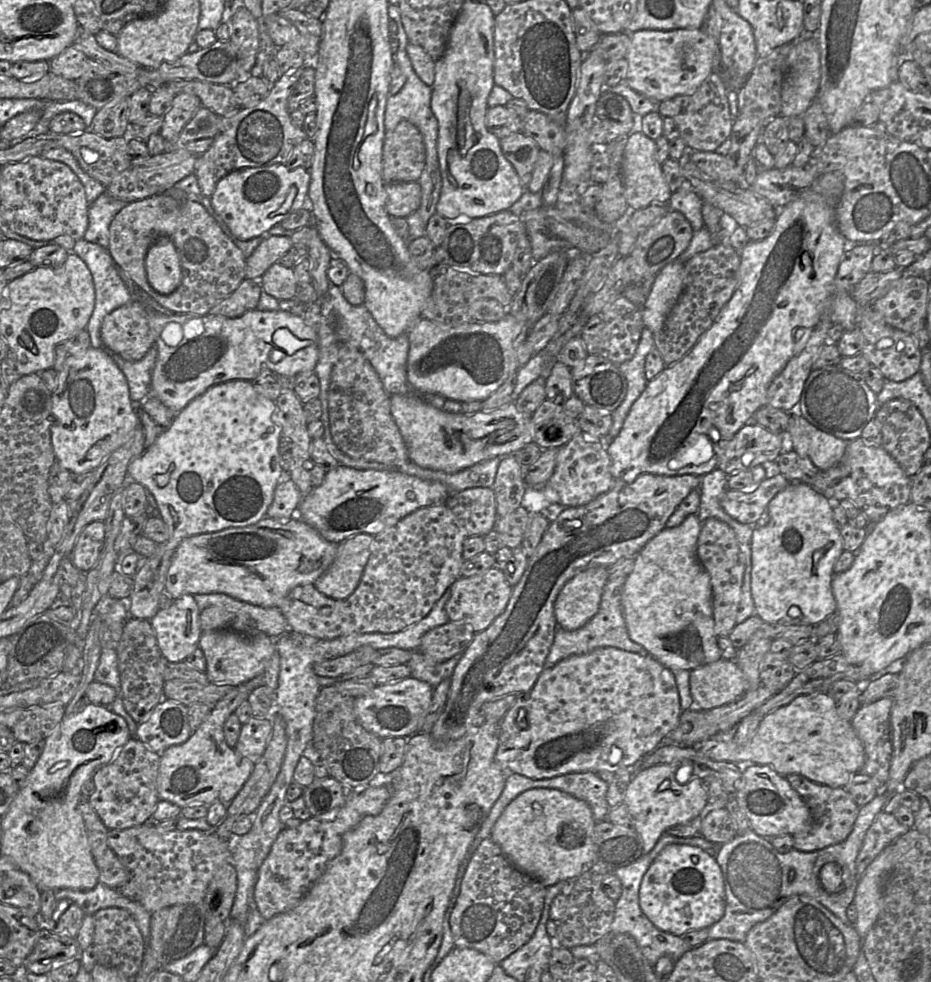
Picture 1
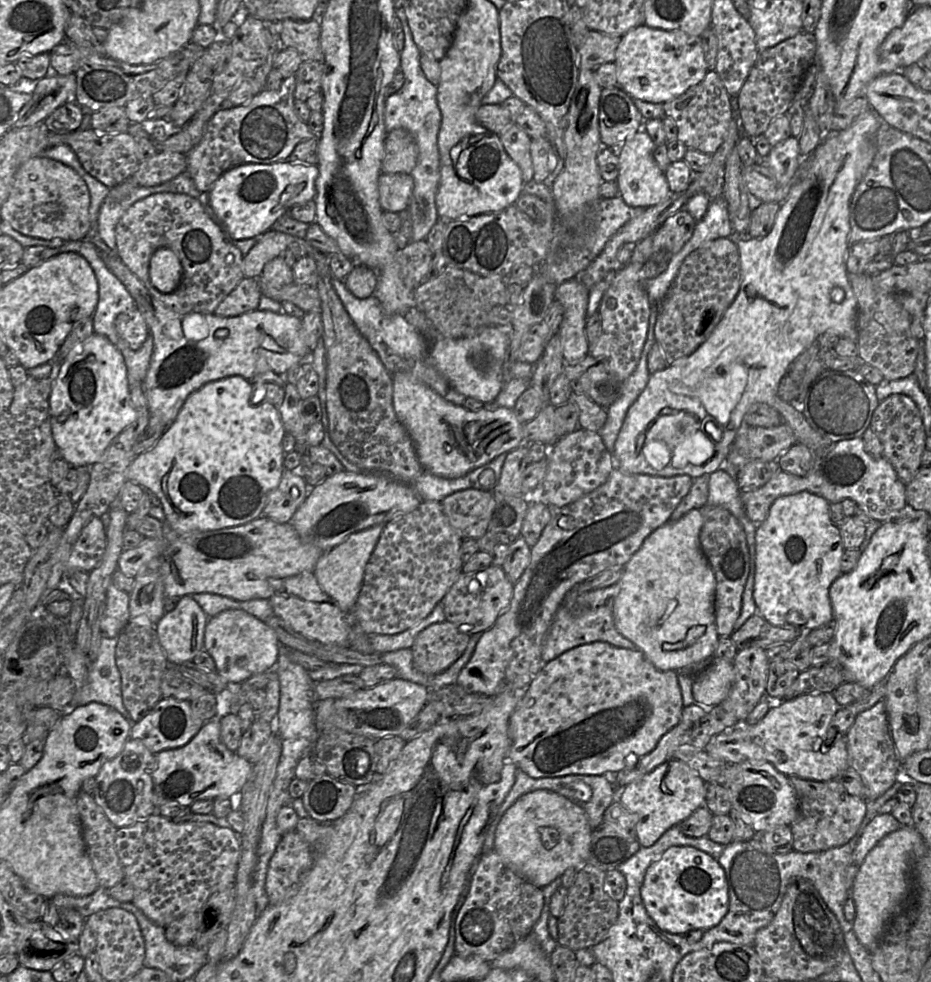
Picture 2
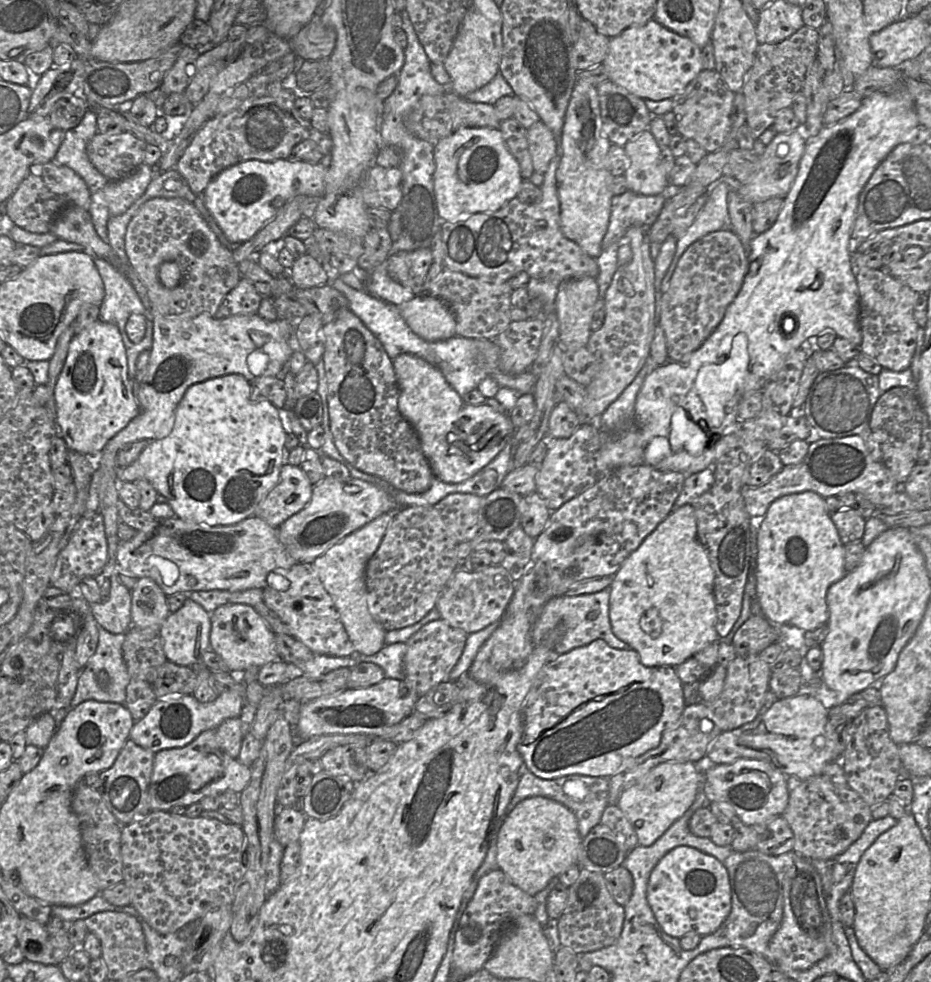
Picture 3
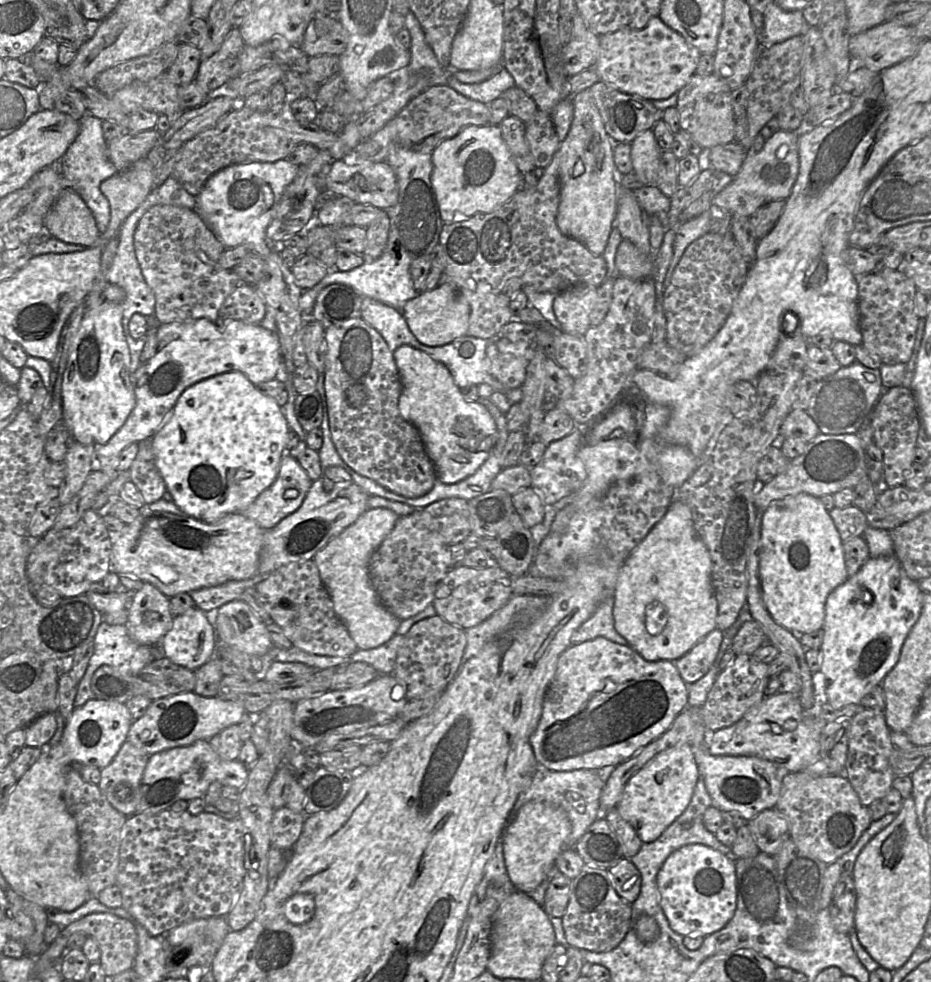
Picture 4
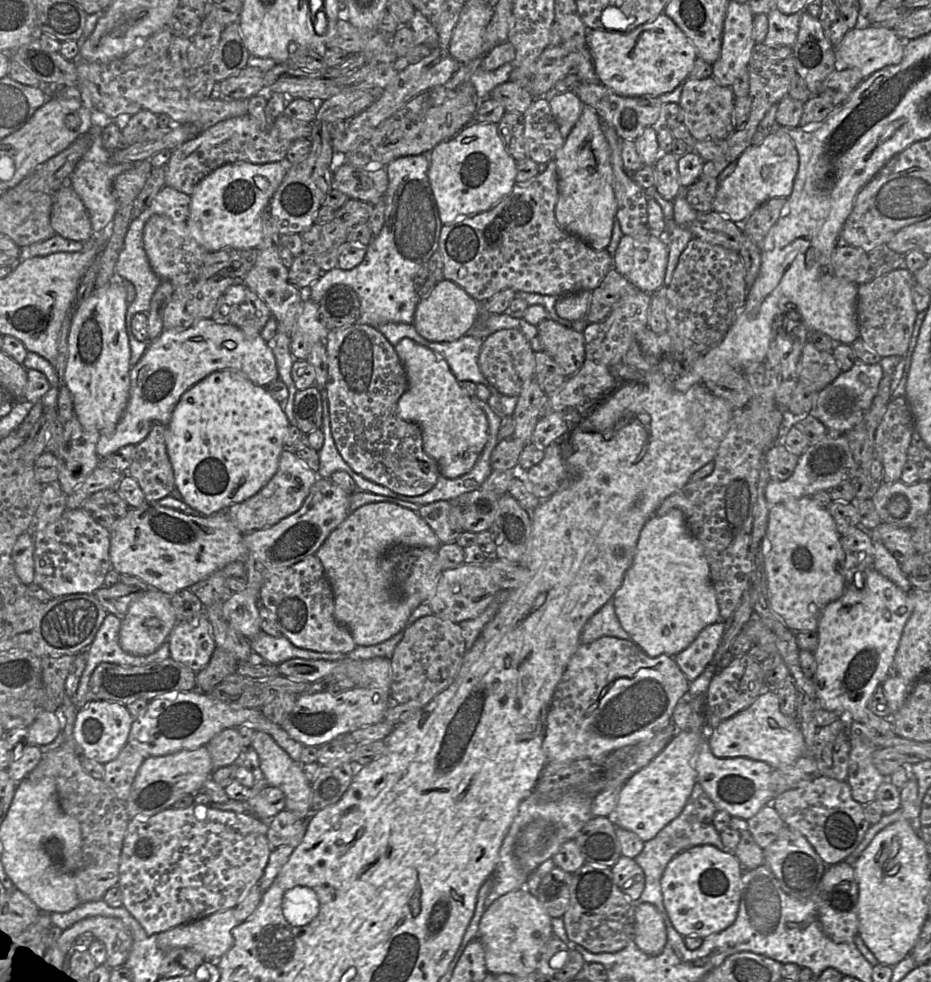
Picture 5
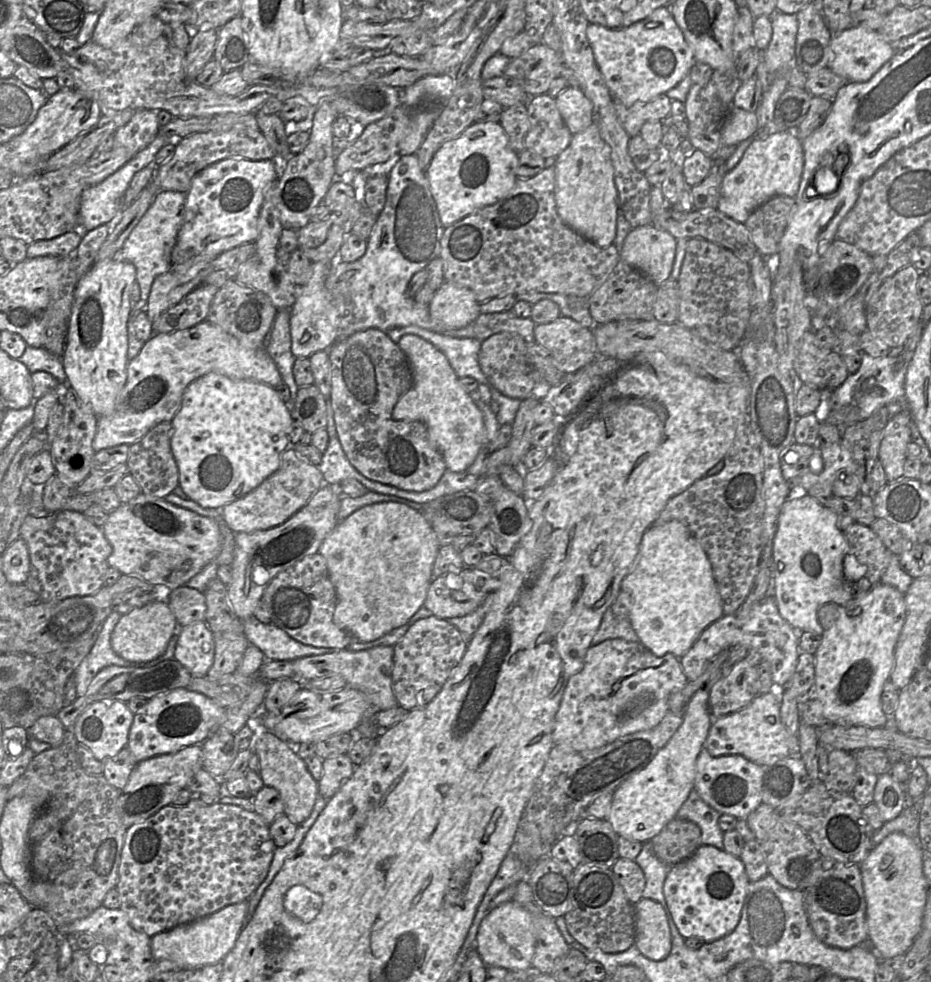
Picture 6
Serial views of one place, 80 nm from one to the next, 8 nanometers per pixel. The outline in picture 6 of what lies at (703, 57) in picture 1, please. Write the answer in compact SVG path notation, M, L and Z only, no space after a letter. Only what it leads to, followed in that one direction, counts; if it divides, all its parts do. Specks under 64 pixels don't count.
M669 6L658 8L647 18L627 27L610 28L589 23L587 39L613 100L625 107L666 93L689 74L696 62Z

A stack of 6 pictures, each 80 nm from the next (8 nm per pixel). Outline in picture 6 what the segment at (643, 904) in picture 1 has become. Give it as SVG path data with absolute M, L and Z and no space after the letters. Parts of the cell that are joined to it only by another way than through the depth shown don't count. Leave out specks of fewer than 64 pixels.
M701 844L690 857L670 867L663 894L681 936L711 942L729 934L737 926L749 882L740 858Z

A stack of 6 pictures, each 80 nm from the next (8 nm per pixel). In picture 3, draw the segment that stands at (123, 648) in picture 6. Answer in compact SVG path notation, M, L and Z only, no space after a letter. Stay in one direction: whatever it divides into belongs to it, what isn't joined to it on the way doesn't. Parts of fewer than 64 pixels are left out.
M137 578L132 590L132 626L158 630L170 614L167 598L161 587L151 578Z

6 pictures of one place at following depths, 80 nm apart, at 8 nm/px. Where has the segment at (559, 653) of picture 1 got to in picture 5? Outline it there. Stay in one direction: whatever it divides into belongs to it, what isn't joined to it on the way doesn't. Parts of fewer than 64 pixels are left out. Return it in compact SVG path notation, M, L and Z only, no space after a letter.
M613 598L585 623L579 641L582 644L587 644L603 636L631 640L630 635L623 629L617 618Z

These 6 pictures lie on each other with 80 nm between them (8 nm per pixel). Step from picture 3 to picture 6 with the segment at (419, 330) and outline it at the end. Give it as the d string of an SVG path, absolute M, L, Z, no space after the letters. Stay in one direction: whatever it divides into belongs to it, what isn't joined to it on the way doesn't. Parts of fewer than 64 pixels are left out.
M444 281L428 304L435 327L431 331L443 332L465 327L481 313L479 305L472 290Z

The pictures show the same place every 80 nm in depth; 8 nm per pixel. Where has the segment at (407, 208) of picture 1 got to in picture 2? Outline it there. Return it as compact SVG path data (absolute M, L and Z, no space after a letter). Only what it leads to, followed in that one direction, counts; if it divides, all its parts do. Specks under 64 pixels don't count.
M381 173L378 179L379 202L383 211L400 213L409 206L414 181L410 174Z

